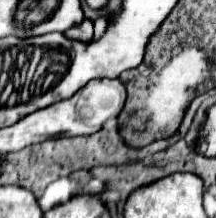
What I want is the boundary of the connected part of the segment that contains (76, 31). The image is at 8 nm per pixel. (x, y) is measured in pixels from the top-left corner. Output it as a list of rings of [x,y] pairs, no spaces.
[[[86,19],[82,25],[78,25],[78,27],[74,27],[74,29],[68,29],[64,35],[66,35],[68,39],[74,39],[74,41],[82,41],[82,43],[86,43],[86,41],[92,39],[92,33],[94,33],[94,25],[92,25],[90,19]]]

